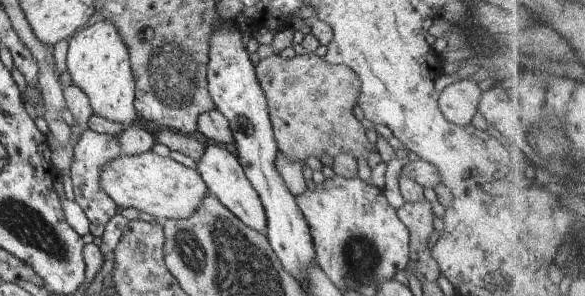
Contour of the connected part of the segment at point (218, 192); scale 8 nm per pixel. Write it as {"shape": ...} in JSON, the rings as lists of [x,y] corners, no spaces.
{"shape":[[[205,142],[205,151],[197,163],[197,171],[206,183],[209,193],[215,196],[224,208],[227,208],[239,221],[242,221],[249,229],[266,234],[267,218],[260,197],[250,184],[244,169],[240,164],[236,152],[224,145]]]}

